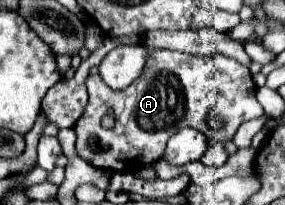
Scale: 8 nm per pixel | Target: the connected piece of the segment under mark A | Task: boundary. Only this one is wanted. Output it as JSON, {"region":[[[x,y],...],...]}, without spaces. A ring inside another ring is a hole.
{"region":[[[149,48],[147,66],[131,86],[123,90],[111,90],[99,74],[89,74],[85,84],[89,92],[89,104],[81,120],[77,120],[73,126],[77,136],[75,150],[87,164],[101,170],[133,174],[143,166],[155,164],[163,156],[167,140],[185,126],[203,132],[207,136],[207,146],[233,140],[237,128],[243,122],[263,114],[263,108],[255,98],[255,82],[249,68],[223,54],[215,54],[213,58]],[[211,108],[215,108],[225,118],[225,128],[221,132],[213,132],[207,126],[207,112]],[[107,110],[115,112],[117,124],[111,130],[101,130],[101,118]],[[91,136],[97,136],[107,152],[91,152],[87,146]]]}

